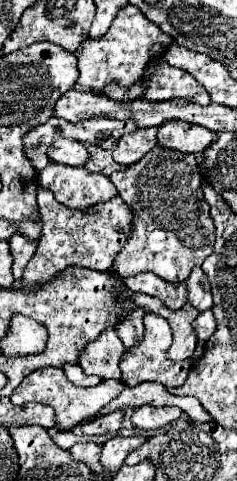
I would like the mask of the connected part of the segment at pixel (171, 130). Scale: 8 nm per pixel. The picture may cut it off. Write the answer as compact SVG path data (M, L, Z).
M165 123L157 131L157 143L181 153L203 153L217 135L193 123Z

